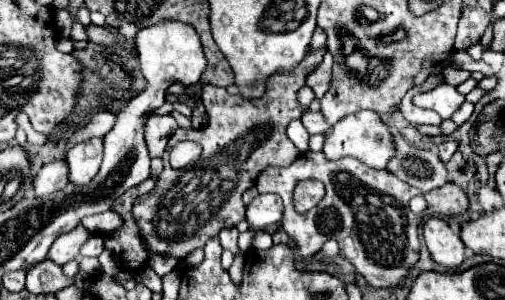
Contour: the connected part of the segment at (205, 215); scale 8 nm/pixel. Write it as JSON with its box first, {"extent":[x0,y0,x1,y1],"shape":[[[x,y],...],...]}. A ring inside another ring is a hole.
{"extent":[133,49,327,259],"shape":[[[327,49],[307,53],[303,63],[295,71],[283,71],[271,75],[265,83],[265,93],[259,99],[243,99],[239,95],[229,95],[225,89],[215,85],[203,85],[203,103],[209,113],[209,123],[201,129],[179,127],[163,155],[165,169],[157,179],[151,193],[141,195],[133,203],[133,219],[141,227],[141,239],[147,247],[147,255],[163,255],[185,259],[197,247],[203,247],[211,237],[215,237],[223,227],[237,225],[245,219],[243,191],[255,185],[257,175],[269,165],[289,167],[297,157],[299,149],[289,141],[285,129],[291,119],[299,119],[307,107],[299,105],[297,91],[305,85],[305,77],[311,69],[321,63]],[[179,141],[197,141],[203,147],[201,157],[187,169],[169,167],[169,151]]]}

